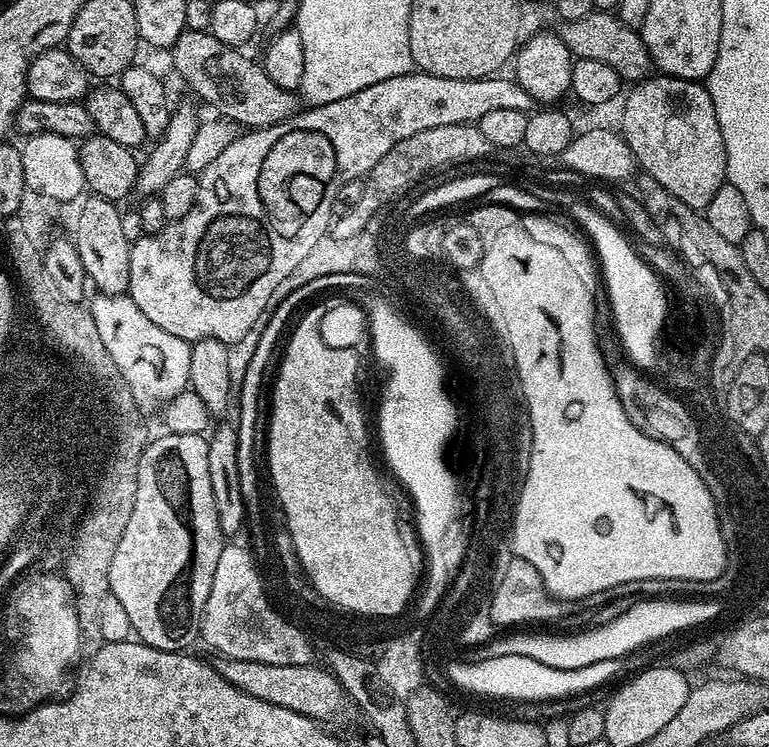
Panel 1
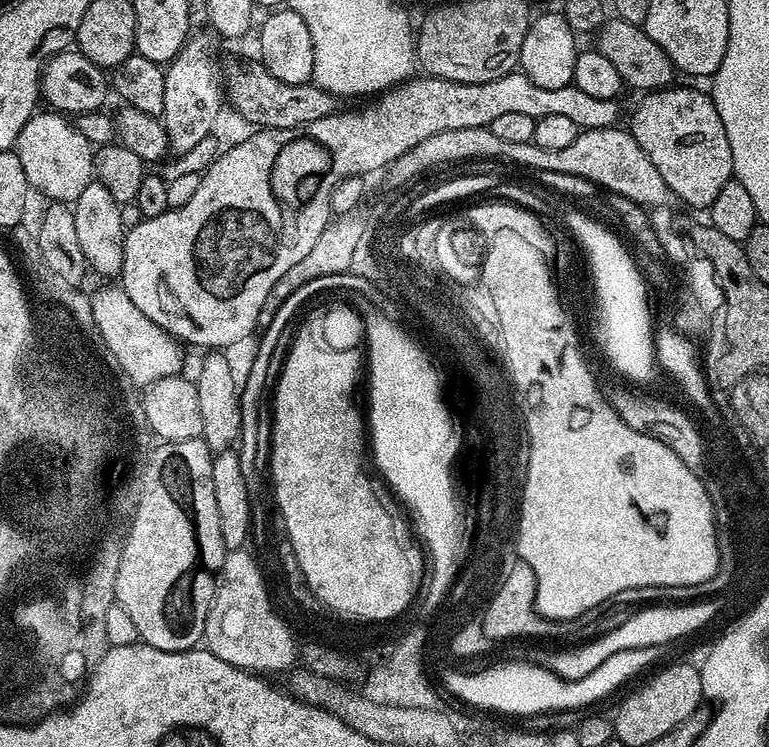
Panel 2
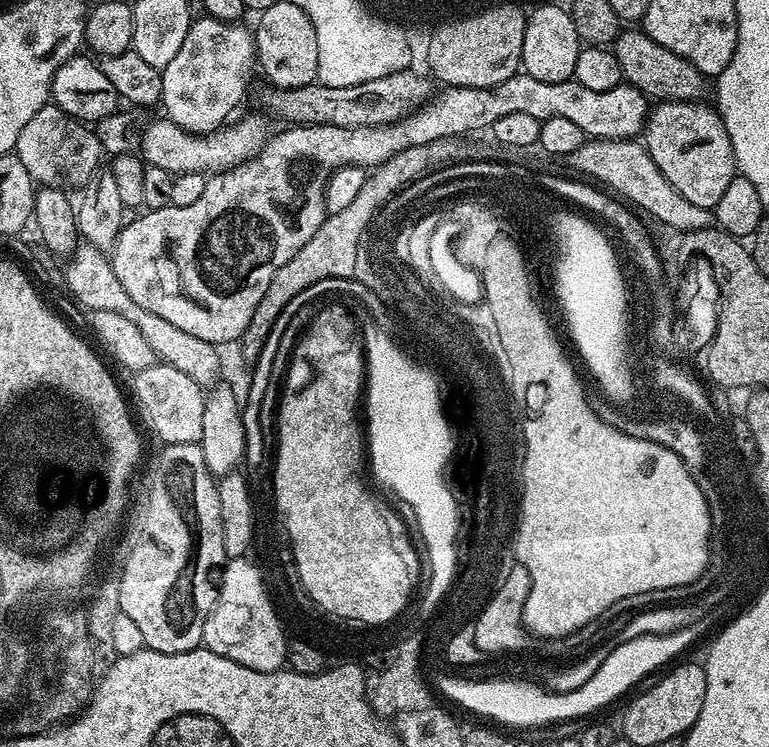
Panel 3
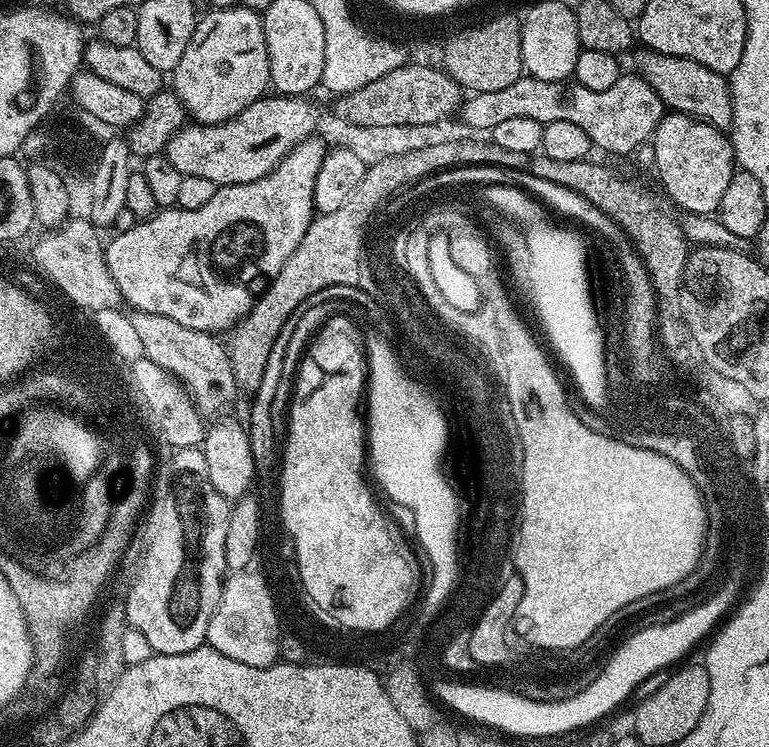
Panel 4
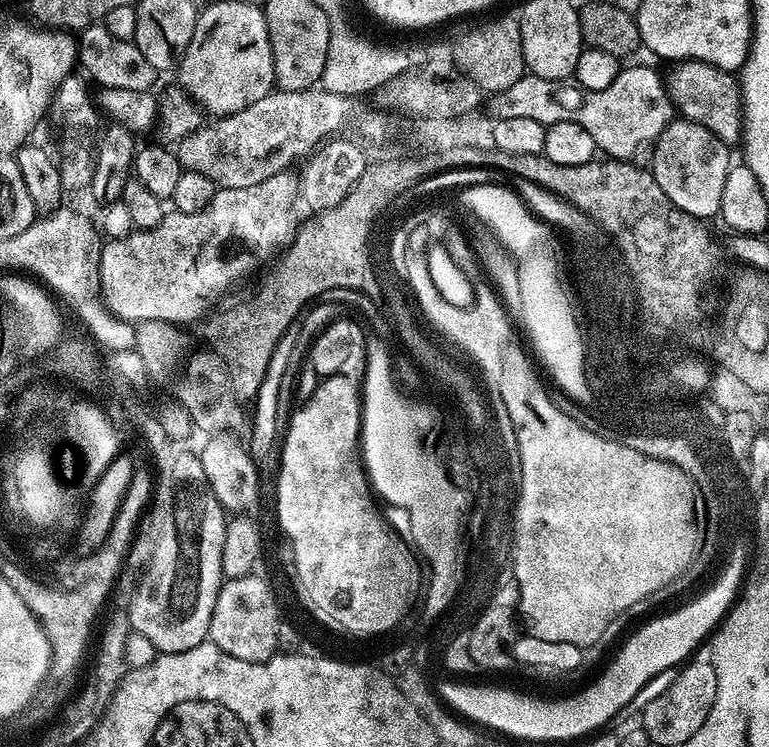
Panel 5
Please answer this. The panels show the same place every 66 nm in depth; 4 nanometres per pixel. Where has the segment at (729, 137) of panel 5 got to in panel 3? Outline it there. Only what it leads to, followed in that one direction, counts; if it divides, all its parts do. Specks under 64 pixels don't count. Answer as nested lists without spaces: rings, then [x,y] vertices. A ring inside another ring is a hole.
[[[643,30],[636,32],[621,31],[614,41],[614,51],[618,58],[618,66],[622,66],[624,80],[633,84],[639,92],[656,102],[665,100],[699,101],[704,92],[706,77],[686,58],[678,58],[674,50],[666,50],[666,46],[658,46],[654,38],[650,38]]]

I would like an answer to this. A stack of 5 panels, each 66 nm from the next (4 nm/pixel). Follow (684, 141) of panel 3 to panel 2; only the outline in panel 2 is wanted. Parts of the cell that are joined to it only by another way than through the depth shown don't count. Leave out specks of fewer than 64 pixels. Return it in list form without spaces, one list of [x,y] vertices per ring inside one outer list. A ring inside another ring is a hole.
[[[676,87],[658,88],[641,95],[640,105],[632,112],[630,131],[662,174],[673,197],[685,200],[692,208],[708,210],[714,198],[718,198],[718,190],[733,179],[726,126],[722,126],[722,118],[707,91]]]

